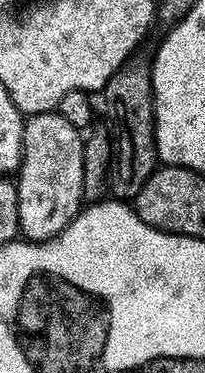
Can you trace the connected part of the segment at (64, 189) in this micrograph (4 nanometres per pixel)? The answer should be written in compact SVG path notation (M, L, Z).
M55 111L32 115L24 125L23 161L17 172L19 184L19 230L27 241L50 241L66 229L84 206L83 149L84 136L80 128L69 125Z

